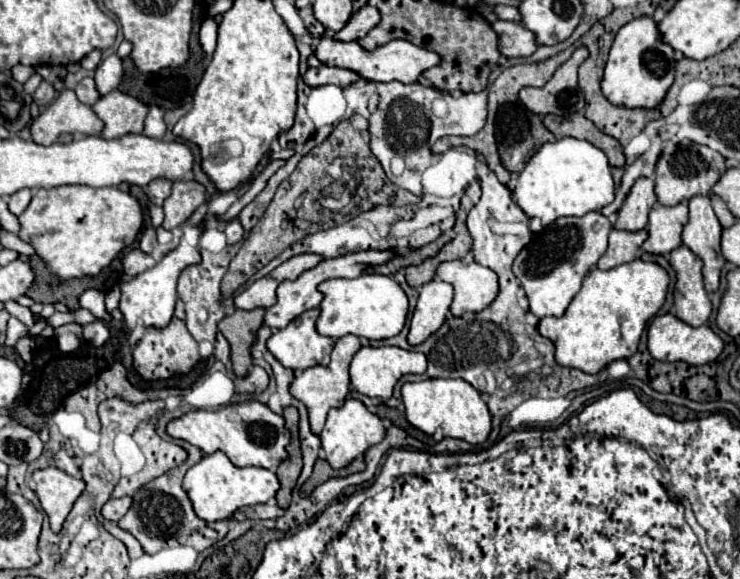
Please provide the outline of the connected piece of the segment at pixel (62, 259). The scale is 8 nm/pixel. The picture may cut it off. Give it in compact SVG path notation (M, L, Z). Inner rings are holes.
M56 186L50 190L36 190L30 206L20 216L20 238L30 242L36 254L60 280L96 276L106 268L126 246L136 240L142 228L142 210L136 198L118 188L90 188L90 186Z

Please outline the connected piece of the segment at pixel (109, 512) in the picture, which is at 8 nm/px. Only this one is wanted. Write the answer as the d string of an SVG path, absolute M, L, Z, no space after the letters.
M124 496L124 498L118 498L118 500L110 498L102 508L102 516L112 520L112 522L118 522L130 510L130 506L132 506L132 498L130 496Z

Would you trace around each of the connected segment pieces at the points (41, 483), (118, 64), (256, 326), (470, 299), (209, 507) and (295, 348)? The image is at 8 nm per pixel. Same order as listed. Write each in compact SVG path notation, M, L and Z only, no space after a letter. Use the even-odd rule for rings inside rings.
M48 466L44 470L34 472L34 484L36 484L34 492L50 518L50 528L54 534L58 534L74 502L84 490L84 480L68 476L66 472L54 466Z
M110 54L102 60L102 64L96 68L96 74L94 74L94 80L96 80L96 86L98 86L98 92L104 96L112 90L118 88L120 80L122 80L122 60L118 54Z
M264 308L256 310L236 310L232 316L226 316L220 320L218 328L226 336L232 348L232 364L234 364L234 374L238 378L244 378L248 374L248 368L252 366L252 356L250 348L256 340L256 334L264 322Z
M472 254L454 262L442 262L436 276L454 286L454 302L450 308L454 316L488 308L500 290L496 272L480 266Z
M222 452L204 456L184 476L184 490L186 490L188 498L192 500L194 512L198 518L202 518L206 522L228 520L238 508L268 502L270 498L276 496L278 488L280 488L280 484L278 484L278 478L274 472L270 472L266 468L256 468L256 466L236 468L228 460L228 456Z
M318 308L306 310L286 328L274 330L274 334L268 338L266 346L282 366L292 370L306 370L312 366L326 366L330 362L334 340L318 334L318 316Z

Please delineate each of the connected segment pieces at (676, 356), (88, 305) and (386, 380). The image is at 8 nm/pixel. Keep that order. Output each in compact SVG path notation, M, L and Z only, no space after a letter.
M672 314L656 316L648 326L648 350L656 360L668 360L668 362L686 362L692 366L702 366L720 356L724 348L724 342L720 336L716 336L710 326L694 328L682 320L678 320Z
M92 288L86 290L86 292L80 296L80 306L102 318L102 316L106 314L106 310L104 310L104 292L92 290Z
M362 346L350 364L350 380L352 386L360 392L366 394L370 398L384 398L388 400L392 396L392 388L396 386L396 382L404 376L404 374L424 374L426 372L426 356L422 352L414 352L414 350L402 350L398 346L380 346L380 348L372 348L372 346Z

